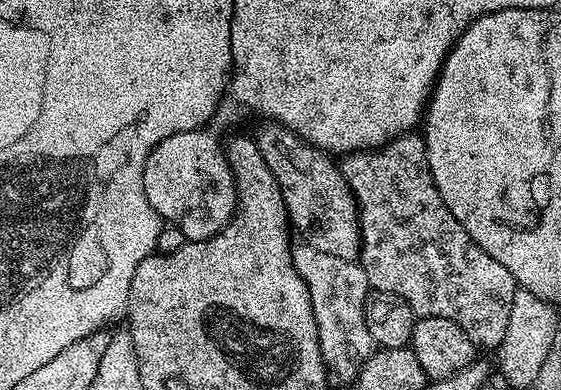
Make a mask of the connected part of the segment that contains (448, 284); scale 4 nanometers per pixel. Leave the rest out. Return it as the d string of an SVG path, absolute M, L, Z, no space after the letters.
M406 133L389 140L383 147L354 151L344 156L339 166L359 204L359 262L374 292L397 295L412 305L418 316L446 319L457 323L472 337L474 344L485 347L500 344L503 325L511 317L511 301L518 285L515 277L495 257L491 257L467 233L451 213L429 172L425 141L420 134Z

